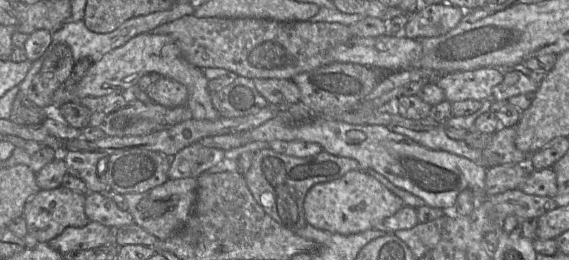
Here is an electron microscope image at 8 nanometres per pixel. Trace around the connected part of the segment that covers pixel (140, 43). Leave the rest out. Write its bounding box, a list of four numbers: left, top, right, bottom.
[52,32,220,120]

